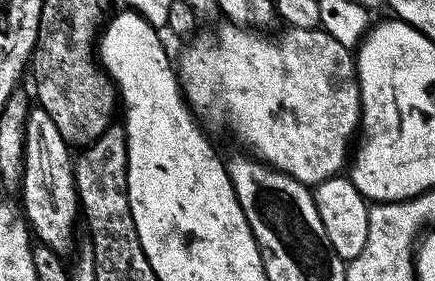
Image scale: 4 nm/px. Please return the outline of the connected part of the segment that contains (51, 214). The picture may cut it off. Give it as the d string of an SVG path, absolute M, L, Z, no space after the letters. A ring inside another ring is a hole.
M35 105L28 110L27 128L23 131L23 199L21 210L38 242L44 243L59 256L66 256L75 239L75 218L79 219L81 208L75 188L73 151L49 113Z

